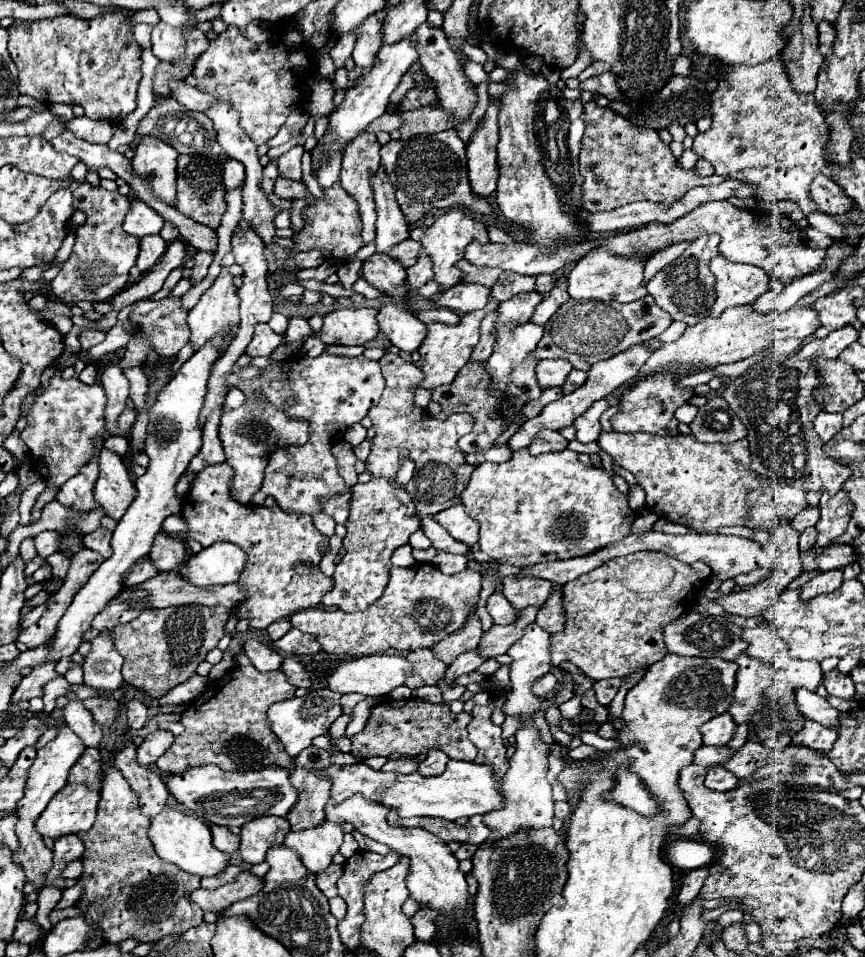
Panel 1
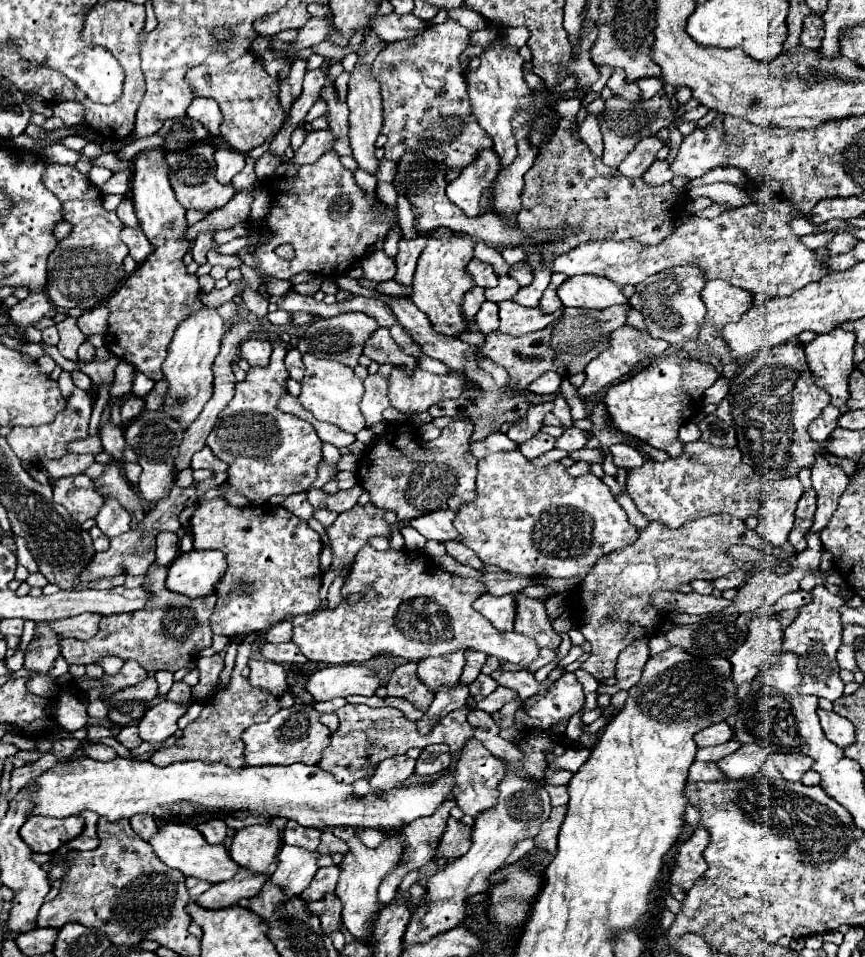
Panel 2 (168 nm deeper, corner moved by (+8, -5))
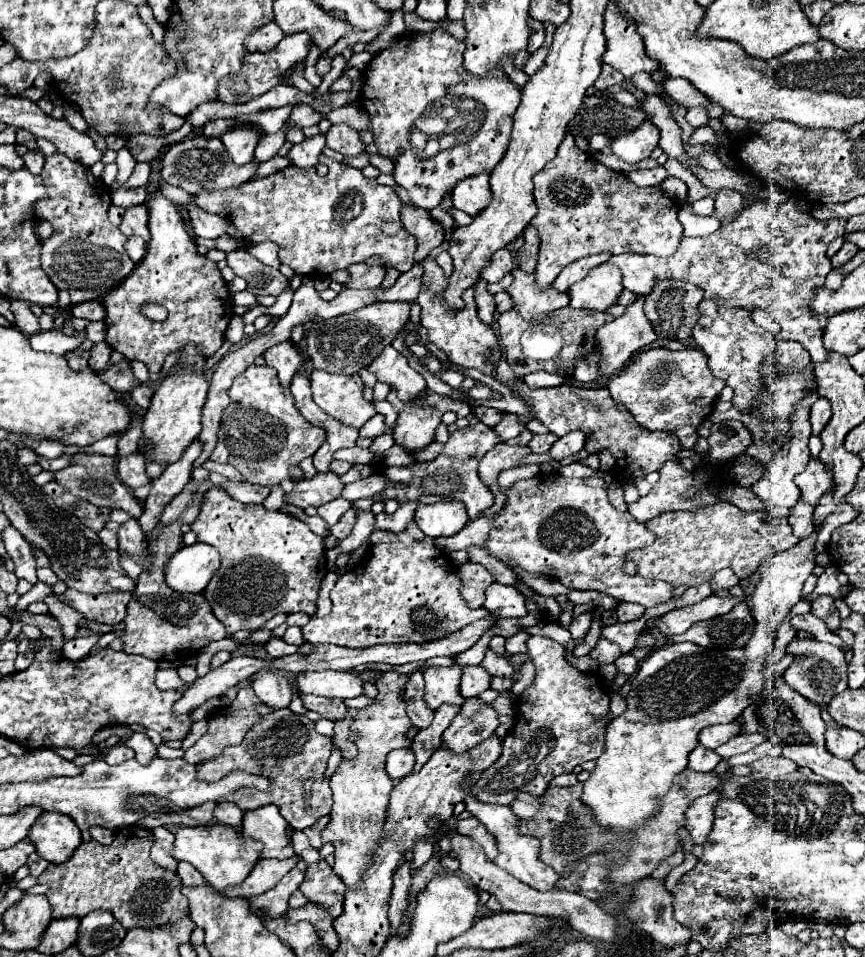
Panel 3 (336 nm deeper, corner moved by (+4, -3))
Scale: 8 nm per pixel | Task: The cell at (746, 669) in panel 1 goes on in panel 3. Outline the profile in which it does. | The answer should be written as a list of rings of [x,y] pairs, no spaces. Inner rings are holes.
[[[818,527],[806,539],[800,539],[798,545],[790,547],[788,551],[782,551],[780,555],[772,555],[766,561],[762,561],[758,569],[762,577],[752,595],[752,615],[756,619],[756,629],[754,629],[752,639],[746,645],[748,659],[758,659],[768,653],[770,645],[774,643],[778,623],[784,621],[786,615],[790,613],[790,607],[802,599],[802,585],[810,577],[812,569],[816,567],[816,551],[814,551],[816,537],[818,537]]]

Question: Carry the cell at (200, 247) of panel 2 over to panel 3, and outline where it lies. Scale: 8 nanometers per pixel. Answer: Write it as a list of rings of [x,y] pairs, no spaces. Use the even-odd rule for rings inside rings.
[[[194,207],[194,209],[190,209],[188,211],[188,215],[190,215],[190,225],[192,225],[192,231],[194,231],[194,235],[198,235],[198,237],[206,237],[206,239],[216,239],[216,237],[220,237],[220,235],[224,235],[226,231],[226,219],[222,219],[222,217],[218,217],[218,215],[210,215],[210,213],[206,213],[206,211],[202,211],[202,209],[198,209],[198,207]]]

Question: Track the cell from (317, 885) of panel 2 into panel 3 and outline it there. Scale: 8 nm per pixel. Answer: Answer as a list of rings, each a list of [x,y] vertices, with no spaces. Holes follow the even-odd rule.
[[[294,831],[292,843],[294,843],[294,851],[308,865],[300,891],[310,903],[324,907],[330,913],[330,917],[336,919],[342,913],[344,883],[340,881],[340,877],[336,877],[332,867],[318,855],[318,849],[314,849],[308,843],[308,837],[302,831]]]

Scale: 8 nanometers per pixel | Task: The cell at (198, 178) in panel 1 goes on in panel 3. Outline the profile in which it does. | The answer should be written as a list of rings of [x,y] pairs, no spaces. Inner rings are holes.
[[[194,135],[186,137],[180,143],[174,143],[166,155],[162,157],[162,179],[170,185],[176,185],[184,189],[190,195],[196,195],[202,189],[214,191],[214,189],[228,189],[228,187],[238,187],[246,181],[250,181],[256,175],[258,163],[250,161],[248,165],[232,165],[232,159],[228,157],[224,145],[220,139],[208,139],[204,135]]]

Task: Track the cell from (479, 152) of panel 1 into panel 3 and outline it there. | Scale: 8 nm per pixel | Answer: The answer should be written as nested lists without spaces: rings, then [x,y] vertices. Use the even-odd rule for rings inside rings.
[[[480,173],[476,177],[460,181],[452,191],[452,205],[470,217],[476,217],[476,213],[480,213],[480,209],[484,209],[484,205],[492,201],[488,181],[490,181],[488,173]]]

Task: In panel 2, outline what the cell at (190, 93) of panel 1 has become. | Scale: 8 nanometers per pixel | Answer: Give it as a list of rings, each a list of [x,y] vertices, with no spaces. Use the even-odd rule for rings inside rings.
[[[196,97],[196,99],[190,103],[186,115],[188,115],[190,119],[200,121],[200,123],[210,131],[210,135],[218,135],[218,133],[220,133],[218,127],[220,127],[222,115],[220,115],[218,103],[216,103],[214,99],[202,99],[202,97]]]

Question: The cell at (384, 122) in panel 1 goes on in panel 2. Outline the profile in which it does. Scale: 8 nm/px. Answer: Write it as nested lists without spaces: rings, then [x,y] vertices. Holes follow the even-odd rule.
[[[312,131],[306,135],[304,145],[298,151],[294,151],[292,163],[298,163],[298,165],[314,163],[322,153],[330,151],[334,143],[336,143],[336,137],[332,135],[332,131]]]

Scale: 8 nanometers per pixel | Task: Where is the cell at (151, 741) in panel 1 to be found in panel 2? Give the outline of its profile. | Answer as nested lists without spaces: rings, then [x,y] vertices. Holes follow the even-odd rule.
[[[158,701],[156,705],[152,705],[146,715],[140,719],[138,729],[140,729],[140,737],[146,743],[158,745],[164,743],[168,737],[174,735],[176,721],[186,713],[186,707],[172,703],[172,701]]]

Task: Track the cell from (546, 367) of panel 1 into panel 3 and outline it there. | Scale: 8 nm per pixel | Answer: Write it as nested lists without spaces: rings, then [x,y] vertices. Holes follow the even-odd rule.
[[[534,371],[534,373],[528,373],[528,375],[524,377],[524,383],[526,383],[530,389],[556,387],[556,385],[562,385],[562,383],[564,383],[564,377],[552,375],[552,373],[548,373],[548,371]]]

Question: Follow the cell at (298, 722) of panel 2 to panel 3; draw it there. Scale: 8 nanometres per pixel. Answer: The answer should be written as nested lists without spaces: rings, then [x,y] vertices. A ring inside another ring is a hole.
[[[290,713],[288,717],[268,715],[246,733],[240,745],[232,745],[224,749],[220,757],[214,757],[212,761],[202,761],[200,765],[196,765],[196,769],[200,781],[218,781],[220,777],[232,773],[234,769],[268,777],[272,781],[272,789],[268,793],[260,793],[258,789],[238,789],[236,793],[232,793],[232,797],[228,797],[228,801],[236,803],[242,811],[252,811],[272,803],[280,809],[280,813],[294,829],[306,829],[332,811],[332,791],[324,781],[330,749],[332,749],[332,741],[320,735],[314,729],[314,723],[306,715],[296,715],[296,713]],[[308,779],[321,782],[324,786],[319,787],[322,789],[319,790],[320,792],[312,792],[310,797],[304,797],[304,781]]]

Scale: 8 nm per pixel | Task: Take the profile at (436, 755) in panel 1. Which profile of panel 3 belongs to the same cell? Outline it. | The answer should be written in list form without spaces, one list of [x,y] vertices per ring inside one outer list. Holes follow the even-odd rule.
[[[478,697],[466,699],[460,713],[444,733],[444,745],[456,753],[464,753],[488,739],[498,727],[498,713],[492,703]]]

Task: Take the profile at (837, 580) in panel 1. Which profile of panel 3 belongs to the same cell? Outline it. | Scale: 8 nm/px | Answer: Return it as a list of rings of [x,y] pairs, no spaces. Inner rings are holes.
[[[794,639],[788,645],[790,653],[800,653],[804,655],[804,659],[794,661],[792,667],[788,669],[788,673],[784,673],[784,681],[798,691],[800,695],[804,695],[808,701],[816,703],[816,705],[828,705],[832,701],[832,697],[836,697],[838,693],[842,693],[844,689],[848,689],[848,675],[846,675],[846,659],[842,649],[828,645],[828,643],[820,643],[820,641],[808,641],[808,639]]]

